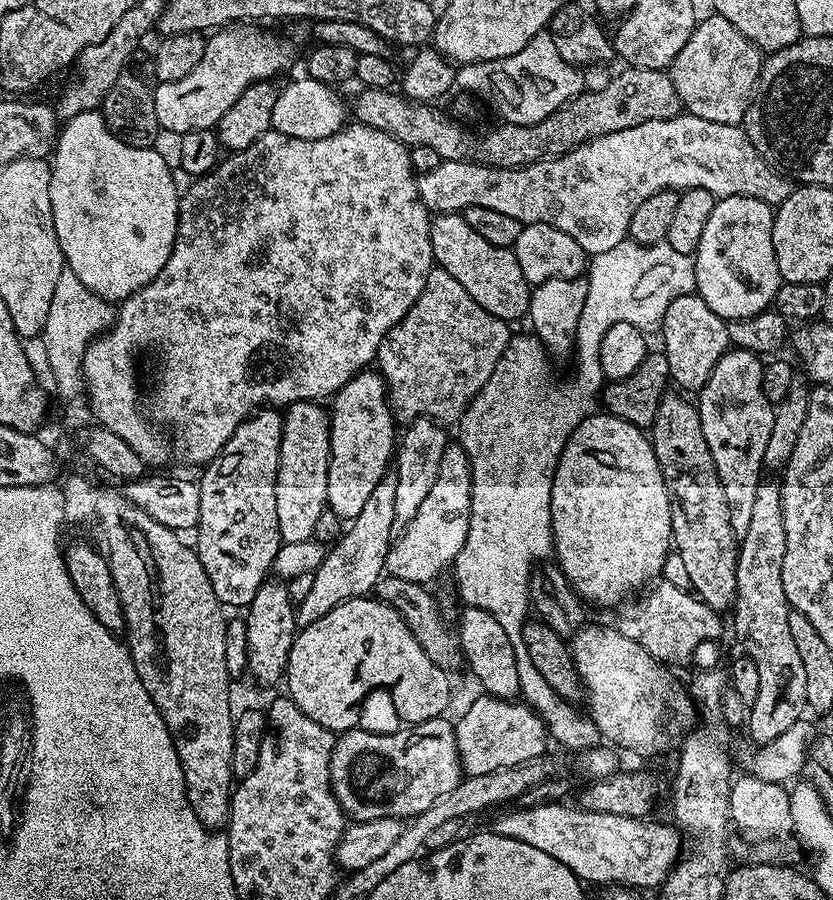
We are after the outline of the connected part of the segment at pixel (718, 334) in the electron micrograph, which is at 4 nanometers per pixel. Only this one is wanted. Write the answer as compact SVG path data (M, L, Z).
M695 294L674 298L670 302L670 307L666 310L666 318L662 325L664 332L664 345L662 351L666 362L670 362L670 380L673 385L676 384L688 394L699 393L700 389L706 386L714 366L724 357L725 352L730 347L728 341L729 321L724 320L702 298Z

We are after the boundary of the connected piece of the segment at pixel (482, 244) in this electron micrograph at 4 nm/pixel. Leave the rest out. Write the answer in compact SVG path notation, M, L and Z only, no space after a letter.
M440 214L431 221L430 242L432 258L439 267L450 274L450 278L462 285L462 290L482 306L482 310L490 310L494 318L503 320L524 320L528 315L532 288L522 274L522 266L518 266L518 258L512 248L494 246L486 242L464 220L460 214Z

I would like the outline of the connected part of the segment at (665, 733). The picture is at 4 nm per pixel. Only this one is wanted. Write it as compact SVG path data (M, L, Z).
M588 622L572 633L570 647L572 661L580 675L586 701L588 700L587 715L596 723L601 737L609 745L617 749L629 748L632 752L660 752L667 746L668 736L680 738L691 729L688 727L691 726L692 719L697 719L698 709L692 702L689 689L685 685L683 688L674 677L668 676L669 669L646 650L642 650L638 642L626 638L614 626L603 628L600 624Z

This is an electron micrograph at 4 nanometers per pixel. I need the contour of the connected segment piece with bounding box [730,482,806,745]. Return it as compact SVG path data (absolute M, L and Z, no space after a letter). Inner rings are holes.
M762 482L754 494L754 507L750 517L750 527L746 534L739 537L736 554L736 600L730 609L736 615L736 636L740 639L743 655L749 656L758 669L758 698L748 710L746 729L756 739L757 745L786 734L794 722L798 722L806 712L806 669L802 667L802 658L794 647L794 638L790 635L790 611L786 590L782 590L782 558L786 554L786 522L782 522L782 498L780 484Z

